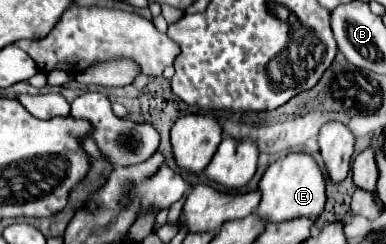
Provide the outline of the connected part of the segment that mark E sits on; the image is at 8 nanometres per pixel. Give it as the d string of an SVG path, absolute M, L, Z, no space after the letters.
M290 153L284 159L272 163L258 183L258 191L262 193L260 205L256 207L256 215L266 223L292 221L306 217L316 221L324 211L326 193L324 193L324 175L316 161L306 153Z

